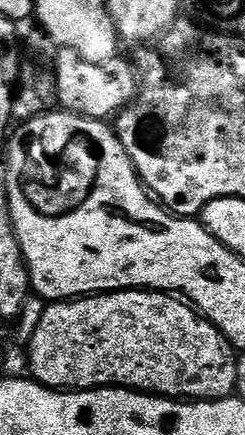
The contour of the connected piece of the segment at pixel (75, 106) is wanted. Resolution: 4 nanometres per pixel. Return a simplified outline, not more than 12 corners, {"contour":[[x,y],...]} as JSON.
{"contour":[[61,48],[57,105],[109,119],[138,97],[125,56],[92,64]]}

